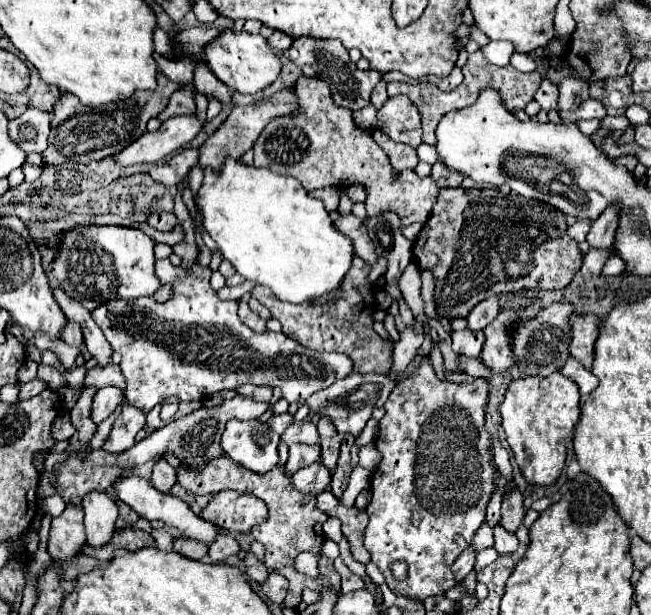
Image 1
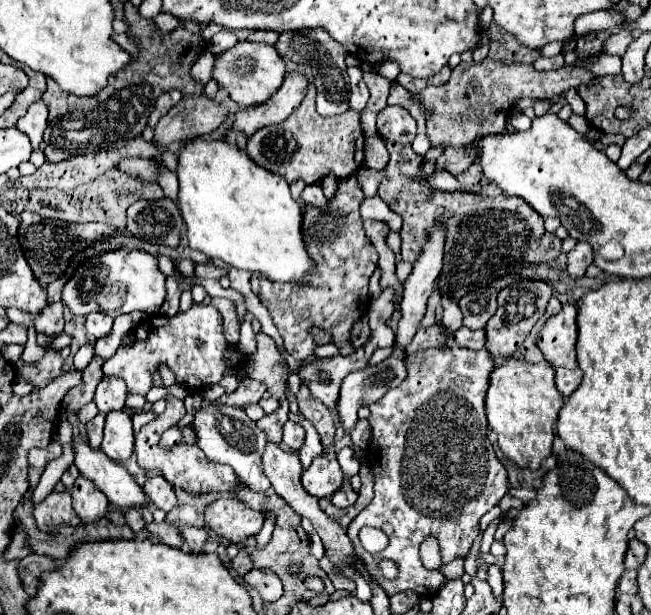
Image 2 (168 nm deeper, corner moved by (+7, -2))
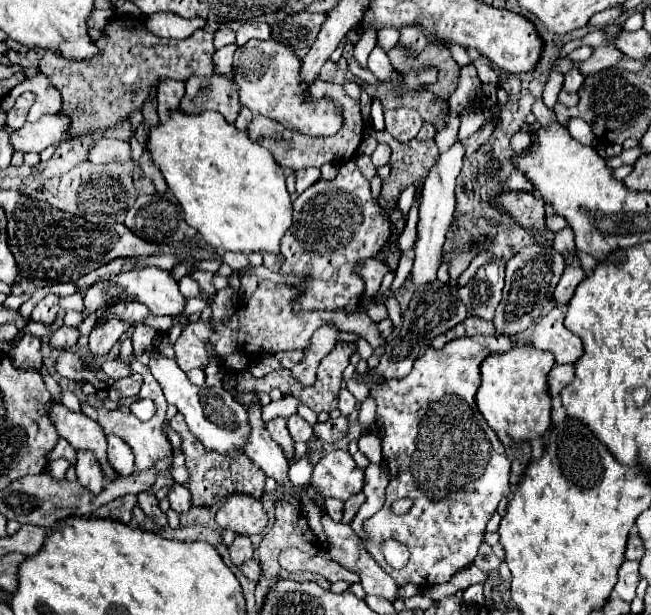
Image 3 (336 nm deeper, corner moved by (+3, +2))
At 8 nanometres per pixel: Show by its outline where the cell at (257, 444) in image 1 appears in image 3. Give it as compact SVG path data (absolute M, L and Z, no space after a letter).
M159 356L149 364L151 374L161 384L165 398L169 404L177 406L177 410L185 416L187 428L201 440L201 444L219 454L243 452L243 446L249 438L249 416L243 404L239 404L223 386L195 386L189 382L185 372L177 366L175 360Z

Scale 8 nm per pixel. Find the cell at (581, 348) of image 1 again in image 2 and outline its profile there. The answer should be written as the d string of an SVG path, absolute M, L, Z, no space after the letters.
M567 304L553 314L537 334L537 346L551 366L577 368L577 308Z

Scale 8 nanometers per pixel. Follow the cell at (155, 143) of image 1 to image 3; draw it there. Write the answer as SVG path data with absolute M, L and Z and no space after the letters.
M213 74L209 78L189 78L185 96L179 104L179 110L185 114L217 110L227 122L235 122L239 108L241 104L237 96L237 86L219 74Z

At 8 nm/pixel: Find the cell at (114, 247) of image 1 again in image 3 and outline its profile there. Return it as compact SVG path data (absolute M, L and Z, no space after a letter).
M145 266L145 268L133 268L127 272L119 272L113 274L109 278L101 278L95 284L91 284L85 292L83 292L83 318L87 318L89 314L119 304L121 300L125 300L127 296L135 296L137 302L145 304L151 314L155 316L165 316L165 314L181 314L185 308L185 298L179 292L179 286L173 278L173 274L169 270L161 270L157 266Z

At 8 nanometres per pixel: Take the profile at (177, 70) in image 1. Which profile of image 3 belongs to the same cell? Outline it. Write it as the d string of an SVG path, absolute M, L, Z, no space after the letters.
M221 28L215 32L215 48L221 48L221 46L227 46L235 42L235 32L229 30L229 28Z

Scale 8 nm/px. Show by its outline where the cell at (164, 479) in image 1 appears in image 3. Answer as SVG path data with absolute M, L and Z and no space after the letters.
M173 484L169 488L169 494L167 494L169 502L171 502L171 508L181 514L181 512L187 512L193 504L191 504L191 494L187 488L183 488L181 484Z

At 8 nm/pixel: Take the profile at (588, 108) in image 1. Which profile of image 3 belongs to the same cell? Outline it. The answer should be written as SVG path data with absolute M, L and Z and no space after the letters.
M571 70L571 72L567 72L565 74L565 80L563 80L563 92L571 92L571 94L577 94L579 92L579 88L581 88L581 84L583 84L583 76L581 76L581 72L579 70Z

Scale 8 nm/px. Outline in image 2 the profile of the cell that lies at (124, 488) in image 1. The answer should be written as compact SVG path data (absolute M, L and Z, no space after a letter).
M77 436L73 440L73 452L73 464L85 478L95 482L95 486L109 498L109 502L119 508L139 508L143 504L151 504L143 488L131 478L131 474L121 464L109 460L101 448L91 448L87 440Z

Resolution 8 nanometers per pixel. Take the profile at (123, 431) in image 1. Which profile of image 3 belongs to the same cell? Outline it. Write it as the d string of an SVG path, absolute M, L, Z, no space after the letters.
M113 434L107 436L107 442L109 442L109 448L107 448L109 464L115 468L117 474L129 476L135 470L133 450L127 444L123 444L123 440L119 436L113 436Z

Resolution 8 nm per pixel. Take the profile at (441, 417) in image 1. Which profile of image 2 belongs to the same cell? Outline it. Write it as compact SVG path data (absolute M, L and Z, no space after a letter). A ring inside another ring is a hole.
M459 346L429 348L419 350L405 358L407 378L385 396L369 406L371 416L371 444L367 450L367 462L375 474L375 498L359 512L359 516L349 524L347 534L355 546L357 556L365 562L369 574L377 584L389 594L413 590L423 596L435 596L445 582L441 570L427 570L419 558L419 544L427 536L435 536L441 548L443 564L455 558L467 558L475 536L479 534L479 520L485 512L501 502L507 494L507 470L497 460L495 450L489 442L489 428L485 420L485 392L489 386L489 372L493 368L491 354L483 350L467 350ZM363 526L379 528L387 534L389 546L379 554L369 554L359 542L359 530ZM381 560L391 560L397 564L399 574L395 580L383 578L379 570Z

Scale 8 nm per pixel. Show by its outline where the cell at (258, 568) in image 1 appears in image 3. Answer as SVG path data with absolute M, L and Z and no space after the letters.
M237 536L235 542L229 546L229 552L231 552L231 562L235 566L241 566L253 558L253 544L247 536Z

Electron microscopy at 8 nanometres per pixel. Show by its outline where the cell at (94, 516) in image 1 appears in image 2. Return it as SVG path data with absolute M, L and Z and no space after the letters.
M79 476L71 488L73 508L83 522L93 522L107 512L109 500L105 494L85 476Z

